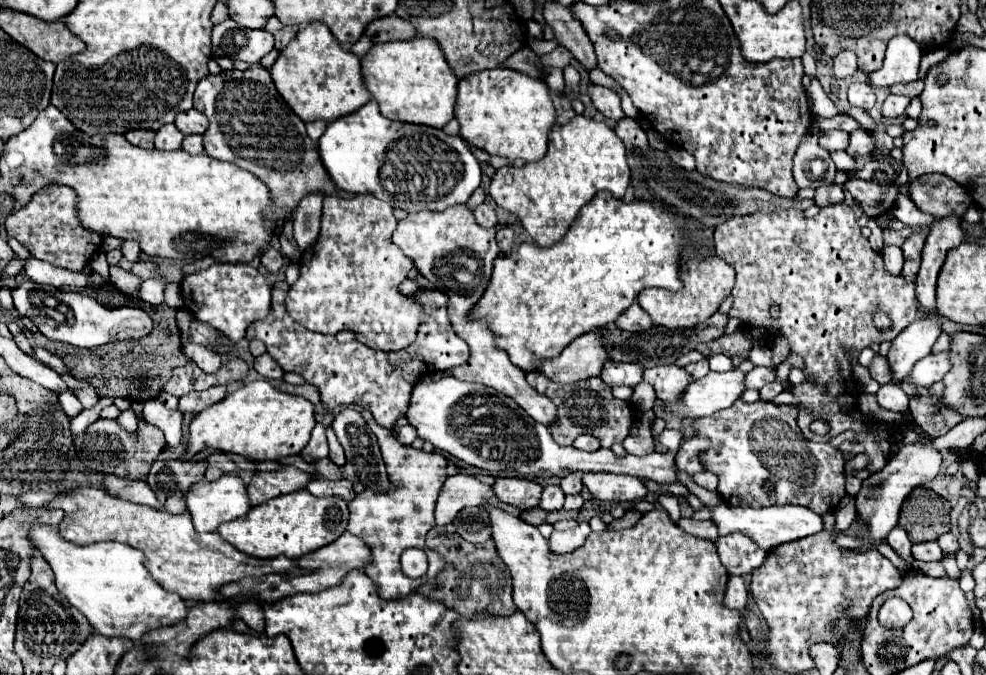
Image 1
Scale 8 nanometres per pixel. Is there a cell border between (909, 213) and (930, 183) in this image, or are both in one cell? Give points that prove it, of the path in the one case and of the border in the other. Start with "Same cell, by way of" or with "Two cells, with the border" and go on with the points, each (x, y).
Two cells, with the border (908, 195), (908, 197), (911, 197), (911, 200), (917, 205), (917, 208), (919, 208), (921, 212), (929, 213), (933, 216), (938, 216), (939, 219)

